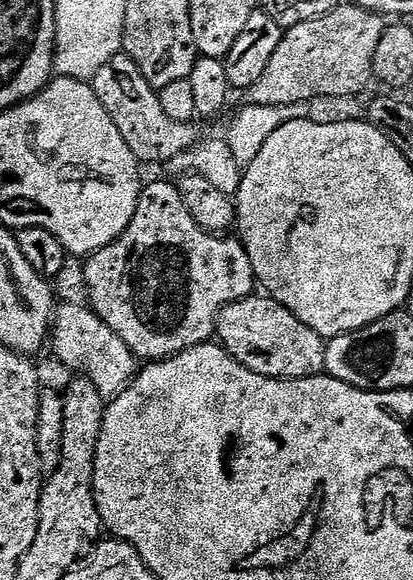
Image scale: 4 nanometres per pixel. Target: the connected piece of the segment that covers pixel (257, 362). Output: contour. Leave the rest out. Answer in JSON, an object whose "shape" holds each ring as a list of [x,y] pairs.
{"shape":[[[246,299],[224,308],[216,324],[217,339],[238,363],[271,378],[302,378],[307,375],[308,369],[302,365],[302,335],[302,323],[294,316],[279,326],[273,326],[263,315],[252,314]]]}

